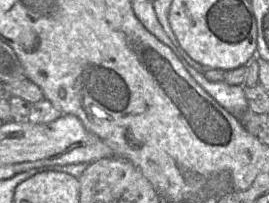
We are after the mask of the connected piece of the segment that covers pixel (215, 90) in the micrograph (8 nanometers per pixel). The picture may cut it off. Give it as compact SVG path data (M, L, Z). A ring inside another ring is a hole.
M187 61L181 64L195 81L226 111L238 118L248 110L248 102L244 95L243 85L211 82L205 77L204 72L196 70Z

